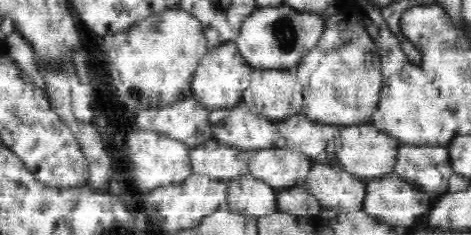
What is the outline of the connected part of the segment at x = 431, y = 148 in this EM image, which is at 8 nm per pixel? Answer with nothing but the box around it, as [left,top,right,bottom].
[396,145,453,186]

